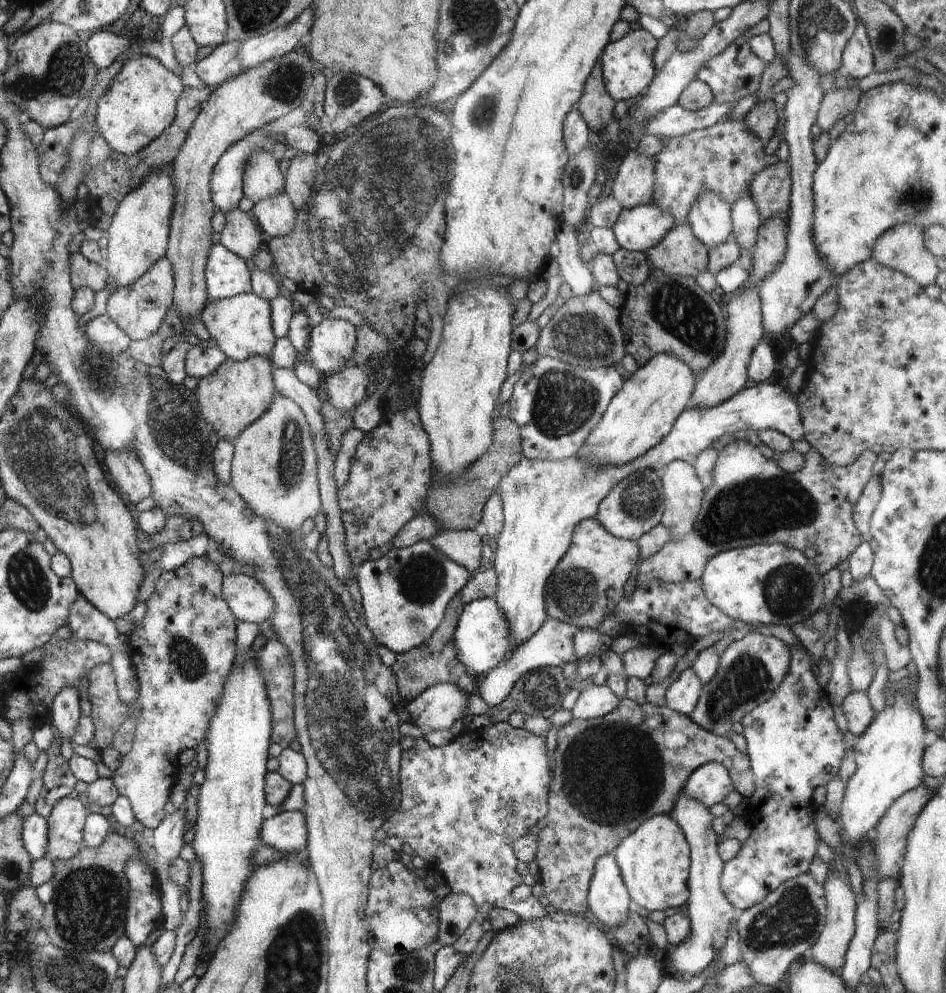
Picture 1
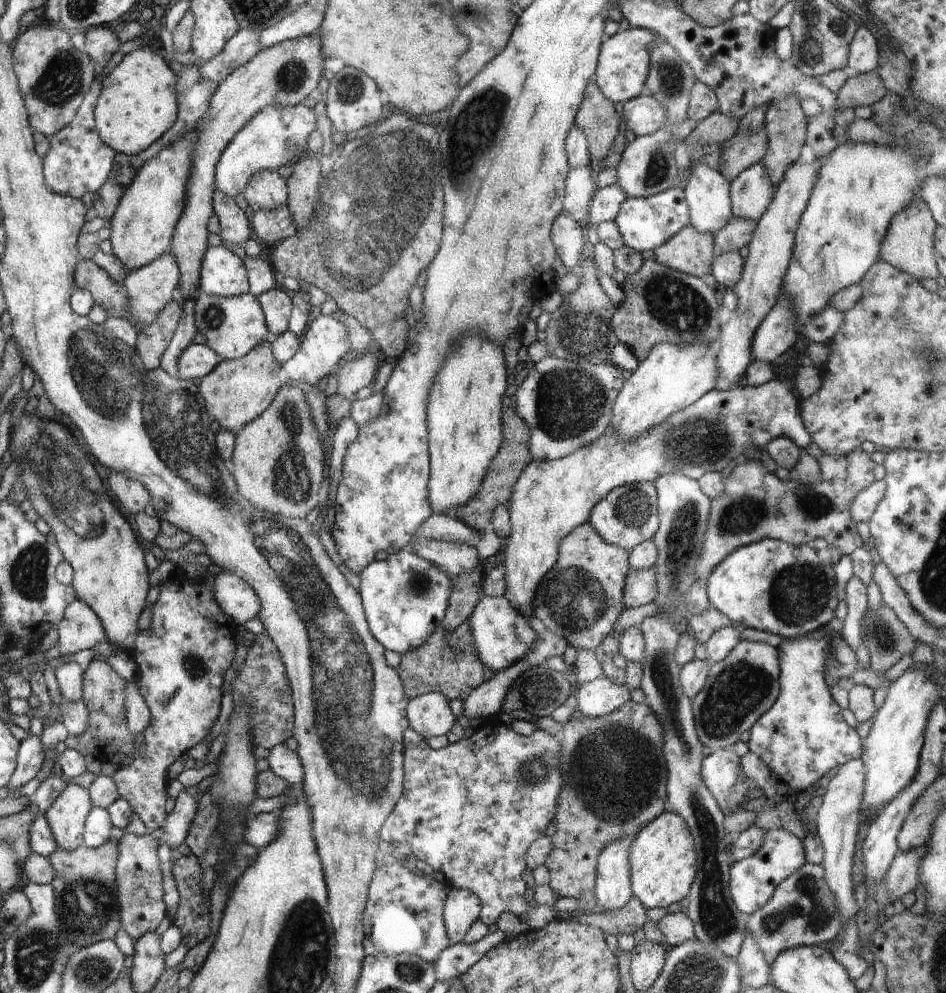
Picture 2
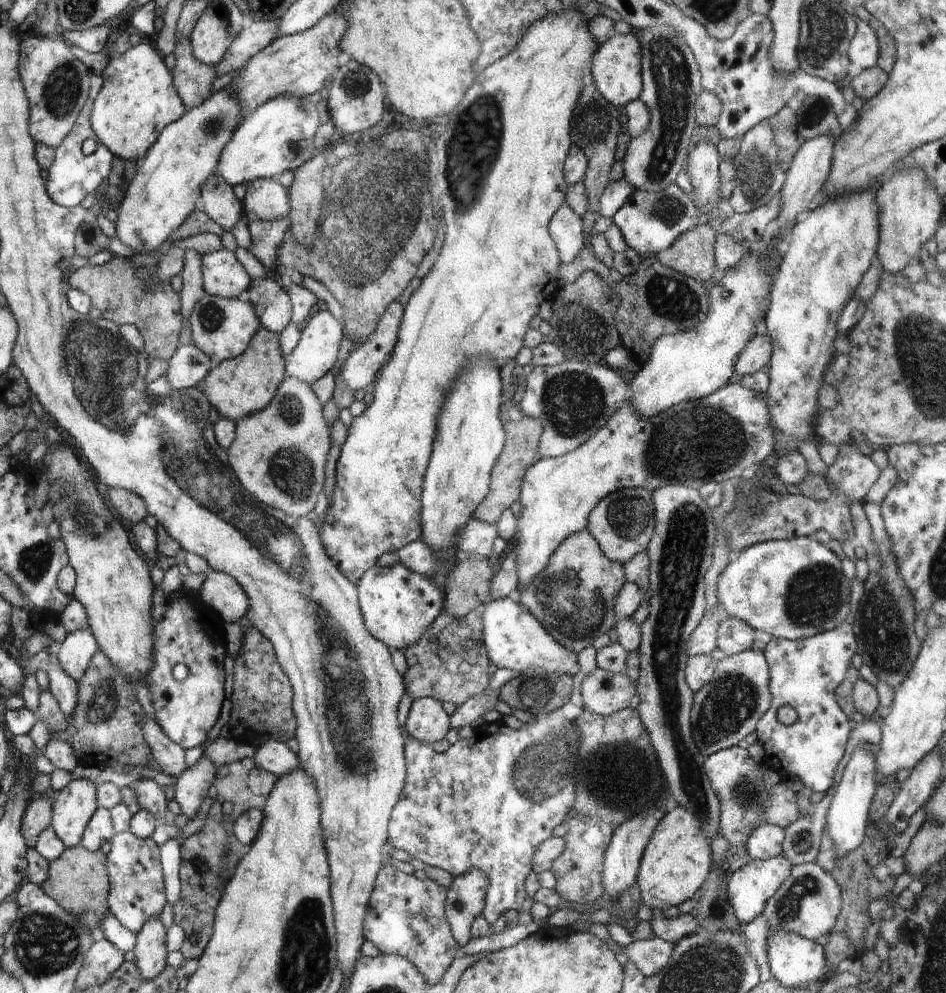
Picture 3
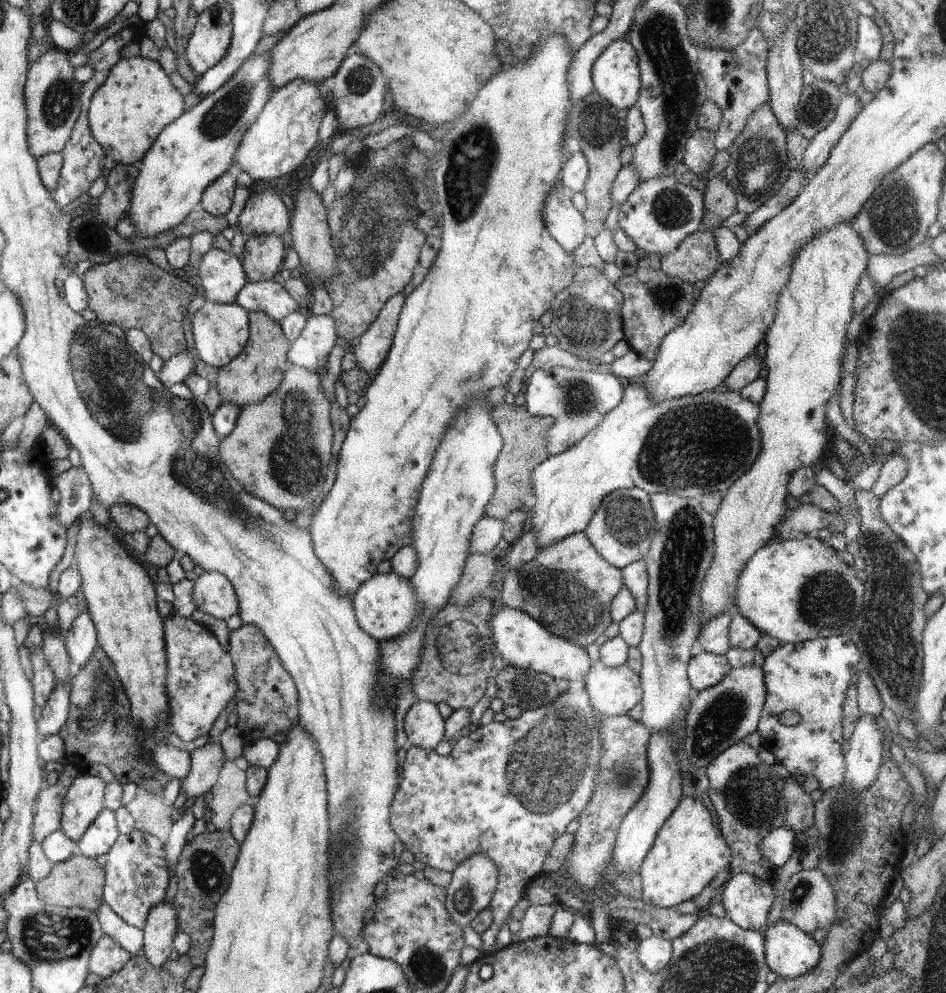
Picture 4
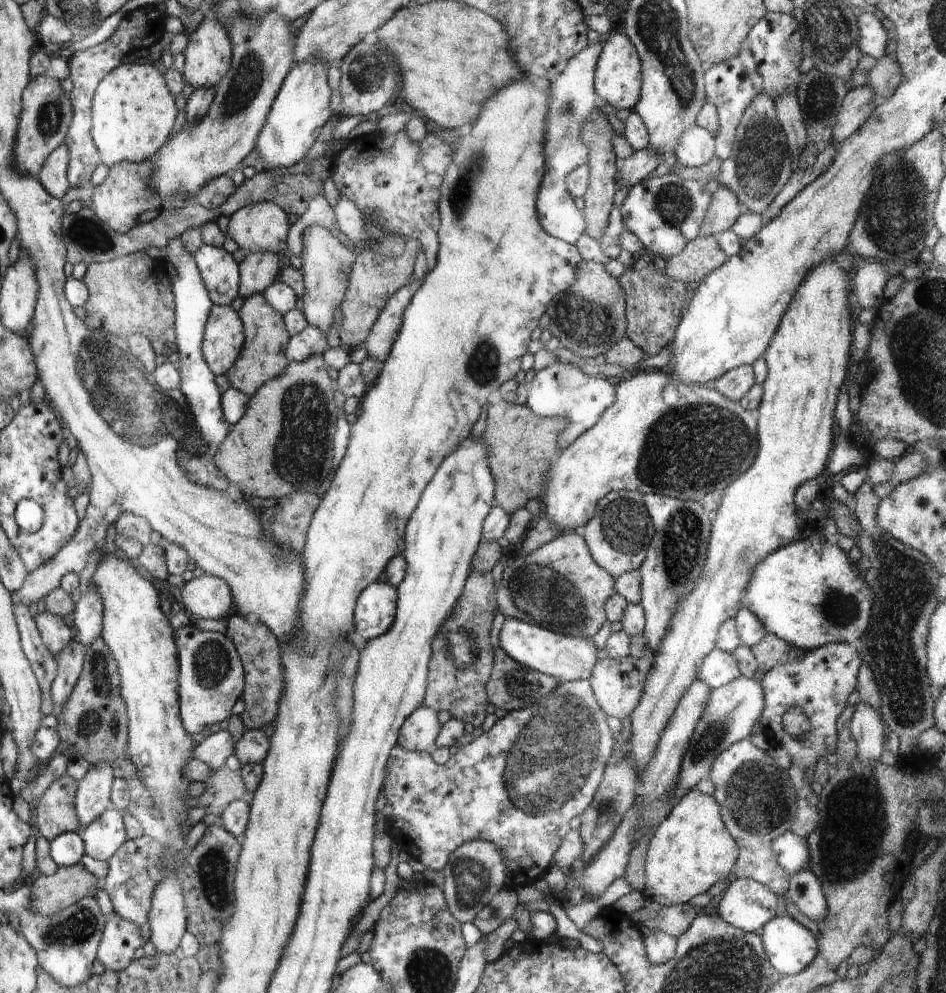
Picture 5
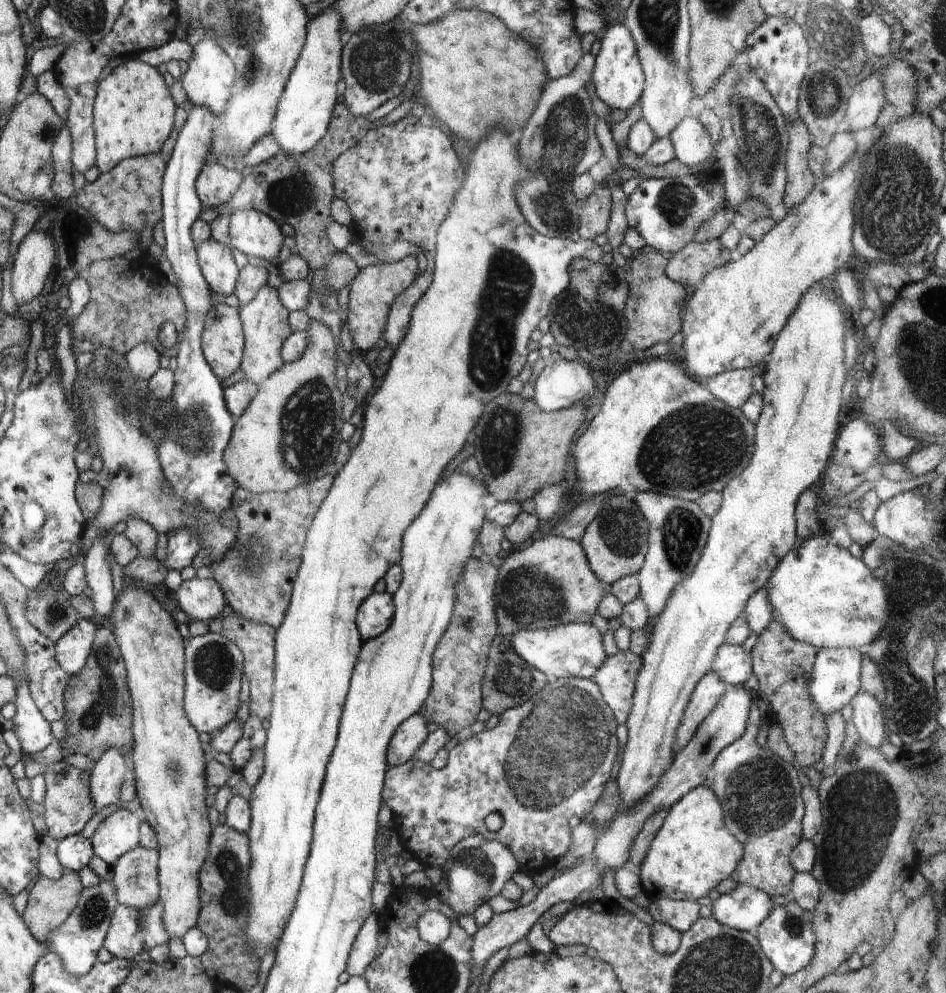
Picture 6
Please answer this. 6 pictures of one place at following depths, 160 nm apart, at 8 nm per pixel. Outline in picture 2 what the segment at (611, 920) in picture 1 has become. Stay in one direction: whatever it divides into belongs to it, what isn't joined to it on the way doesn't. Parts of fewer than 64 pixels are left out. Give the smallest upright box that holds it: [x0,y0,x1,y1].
[594,836,634,911]

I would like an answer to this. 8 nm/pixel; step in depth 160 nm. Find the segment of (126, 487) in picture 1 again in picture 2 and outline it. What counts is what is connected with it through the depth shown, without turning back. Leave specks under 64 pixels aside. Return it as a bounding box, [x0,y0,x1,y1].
[108,471,152,514]

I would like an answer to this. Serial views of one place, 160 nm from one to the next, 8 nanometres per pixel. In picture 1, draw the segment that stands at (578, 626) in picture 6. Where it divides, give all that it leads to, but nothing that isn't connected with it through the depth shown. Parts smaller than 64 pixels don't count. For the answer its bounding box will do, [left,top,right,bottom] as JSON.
[453,598,512,678]

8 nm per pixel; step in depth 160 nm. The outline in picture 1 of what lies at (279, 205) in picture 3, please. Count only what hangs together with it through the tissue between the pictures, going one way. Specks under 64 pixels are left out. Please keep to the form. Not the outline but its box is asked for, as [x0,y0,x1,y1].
[243,150,284,203]

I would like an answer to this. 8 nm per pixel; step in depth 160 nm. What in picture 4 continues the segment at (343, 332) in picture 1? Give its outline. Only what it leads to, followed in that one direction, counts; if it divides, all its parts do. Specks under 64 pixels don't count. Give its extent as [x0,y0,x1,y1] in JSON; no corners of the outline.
[288,315,337,372]

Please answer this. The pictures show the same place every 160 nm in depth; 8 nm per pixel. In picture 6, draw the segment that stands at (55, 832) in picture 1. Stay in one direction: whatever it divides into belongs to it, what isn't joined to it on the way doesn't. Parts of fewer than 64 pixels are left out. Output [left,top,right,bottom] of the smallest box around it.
[91,749,130,812]

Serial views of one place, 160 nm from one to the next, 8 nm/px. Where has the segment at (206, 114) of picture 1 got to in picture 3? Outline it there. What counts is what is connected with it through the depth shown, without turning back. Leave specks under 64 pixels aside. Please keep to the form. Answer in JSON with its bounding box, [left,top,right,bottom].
[232,11,347,116]

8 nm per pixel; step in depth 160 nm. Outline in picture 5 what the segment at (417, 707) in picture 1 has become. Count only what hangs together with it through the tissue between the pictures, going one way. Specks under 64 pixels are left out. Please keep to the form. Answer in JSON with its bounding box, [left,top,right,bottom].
[397,704,440,751]

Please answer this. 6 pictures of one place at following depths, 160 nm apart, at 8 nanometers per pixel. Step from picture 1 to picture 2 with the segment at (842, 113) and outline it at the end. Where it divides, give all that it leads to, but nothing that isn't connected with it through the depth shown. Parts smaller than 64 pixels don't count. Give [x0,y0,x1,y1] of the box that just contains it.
[836,71,886,109]

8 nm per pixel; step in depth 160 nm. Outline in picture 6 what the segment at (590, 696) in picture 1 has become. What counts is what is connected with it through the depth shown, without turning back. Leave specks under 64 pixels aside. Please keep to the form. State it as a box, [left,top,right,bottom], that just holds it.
[591,649,642,724]

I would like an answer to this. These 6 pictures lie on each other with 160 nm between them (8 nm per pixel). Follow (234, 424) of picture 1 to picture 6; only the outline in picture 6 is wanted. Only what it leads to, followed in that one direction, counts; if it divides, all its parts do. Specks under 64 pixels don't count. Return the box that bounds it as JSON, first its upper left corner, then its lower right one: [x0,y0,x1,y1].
[238,281,292,386]

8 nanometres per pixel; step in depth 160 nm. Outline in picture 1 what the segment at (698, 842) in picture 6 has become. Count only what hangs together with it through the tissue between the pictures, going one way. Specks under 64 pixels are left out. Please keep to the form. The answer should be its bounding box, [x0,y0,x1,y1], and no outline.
[612,815,690,911]

